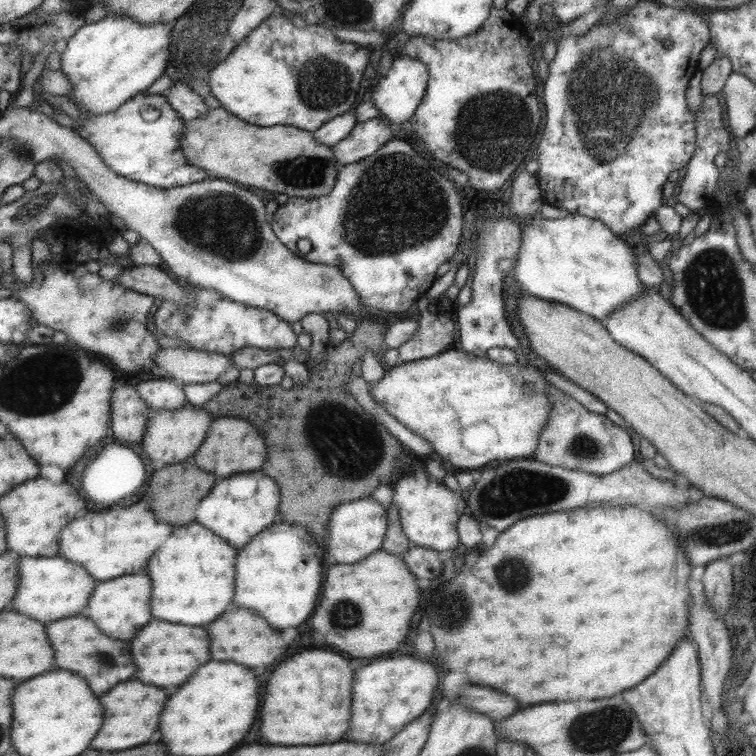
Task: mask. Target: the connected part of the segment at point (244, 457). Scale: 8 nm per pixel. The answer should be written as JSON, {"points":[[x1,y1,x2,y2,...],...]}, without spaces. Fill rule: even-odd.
{"points":[[219,417,210,424,210,429,196,452,196,464,218,476,232,476,238,472,260,470,266,462,266,444,256,426,237,417]]}

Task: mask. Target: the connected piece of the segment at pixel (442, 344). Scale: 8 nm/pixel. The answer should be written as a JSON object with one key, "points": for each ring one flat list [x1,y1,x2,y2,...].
{"points":[[423,313,418,331,400,346,399,362,430,358,445,352,456,336,456,324,445,315]]}

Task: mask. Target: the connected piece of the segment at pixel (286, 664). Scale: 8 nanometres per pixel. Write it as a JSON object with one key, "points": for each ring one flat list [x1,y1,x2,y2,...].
{"points":[[304,650,288,656,272,672,266,684,266,696,260,710,260,732,270,744,304,746,316,742,338,742,350,727,350,700,352,700,352,676,348,660,342,654,326,650]]}

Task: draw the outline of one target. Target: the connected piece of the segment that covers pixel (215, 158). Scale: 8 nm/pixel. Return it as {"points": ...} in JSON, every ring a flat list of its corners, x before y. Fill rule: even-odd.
{"points":[[224,107,209,108,208,112,196,120,188,120,182,126,180,148,184,151,184,158,191,165,196,165,216,176,226,178,240,184,248,184,254,188,270,190,270,192,284,192,288,196,320,197,330,194,336,182,336,174,340,163,332,147,314,141,314,135,309,130,302,130,296,126,276,125,258,126,238,118]]}

